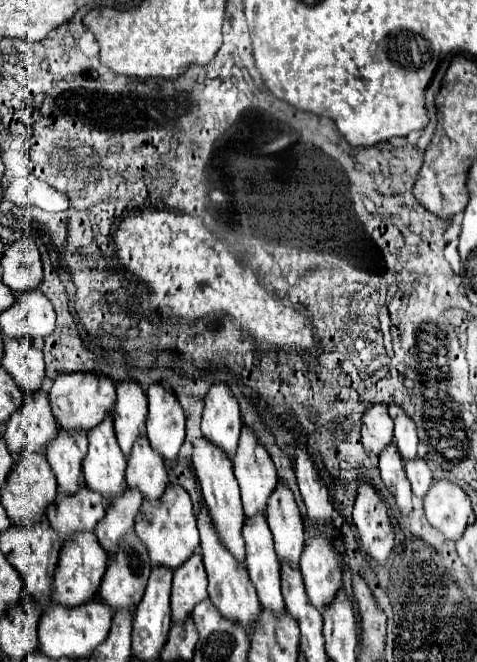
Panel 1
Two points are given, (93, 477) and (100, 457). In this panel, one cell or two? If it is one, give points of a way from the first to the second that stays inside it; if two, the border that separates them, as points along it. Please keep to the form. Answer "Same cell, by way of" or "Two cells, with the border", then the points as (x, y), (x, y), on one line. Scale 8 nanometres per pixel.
Same cell, by way of (95, 467)

